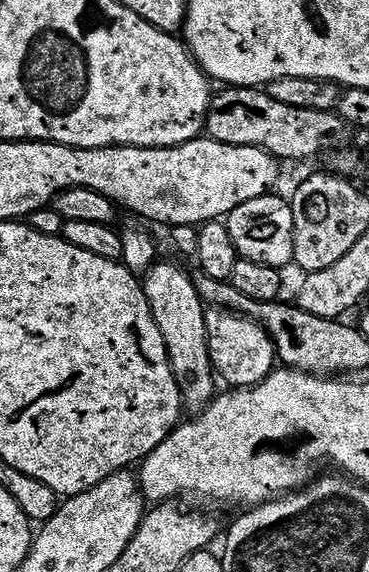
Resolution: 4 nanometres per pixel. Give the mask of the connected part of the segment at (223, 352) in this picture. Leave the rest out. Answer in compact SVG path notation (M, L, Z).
M226 308L206 311L207 347L211 353L211 364L218 377L223 377L231 388L255 386L266 380L277 366L275 341L271 339L266 326L254 317L242 318L241 315L242 313Z

